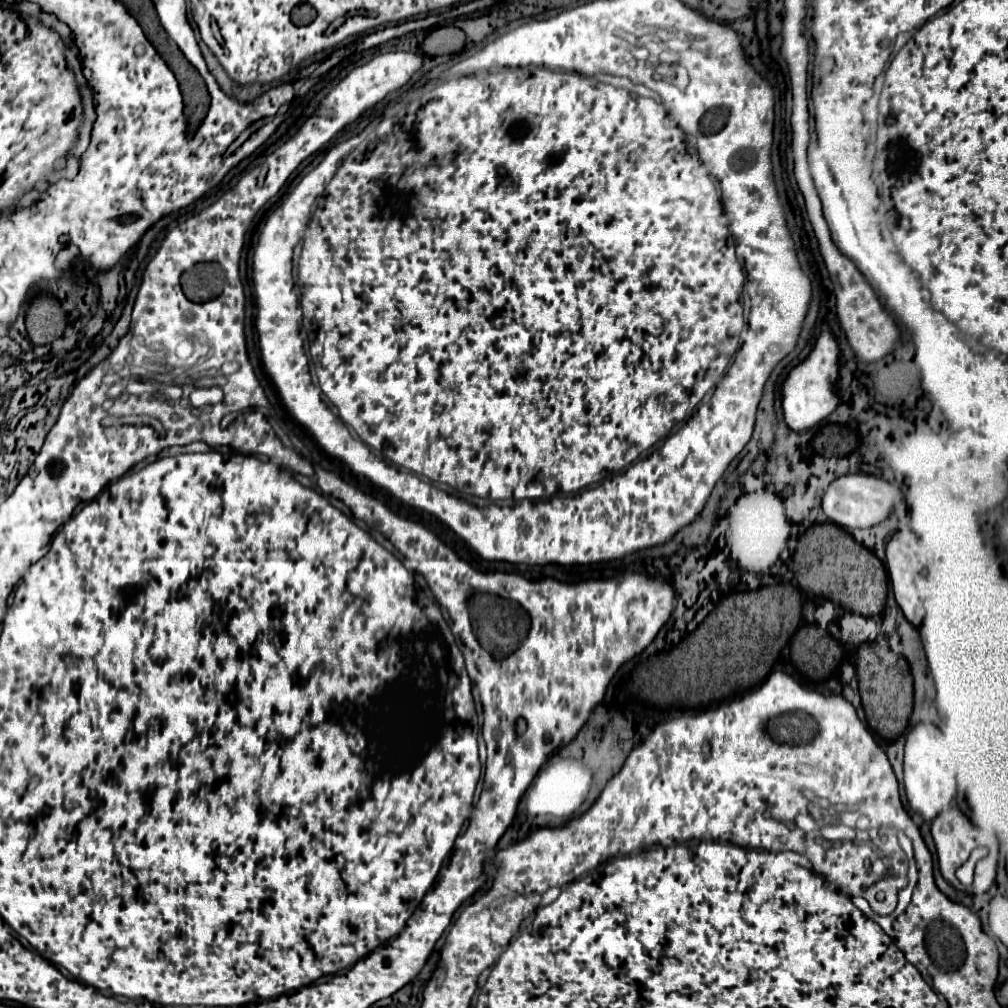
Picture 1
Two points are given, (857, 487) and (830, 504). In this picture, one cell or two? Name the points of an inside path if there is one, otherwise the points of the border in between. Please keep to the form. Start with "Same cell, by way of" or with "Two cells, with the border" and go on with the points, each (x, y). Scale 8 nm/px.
Same cell, by way of (842, 494)

